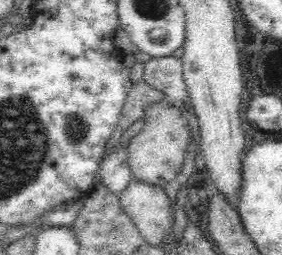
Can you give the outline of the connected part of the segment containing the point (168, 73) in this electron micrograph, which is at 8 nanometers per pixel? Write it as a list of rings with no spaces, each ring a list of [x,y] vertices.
[[[151,57],[144,63],[144,68],[143,79],[152,88],[162,91],[174,103],[188,100],[189,92],[185,87],[180,57]]]

